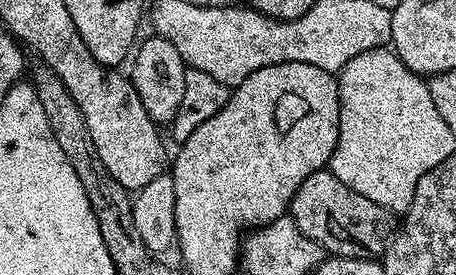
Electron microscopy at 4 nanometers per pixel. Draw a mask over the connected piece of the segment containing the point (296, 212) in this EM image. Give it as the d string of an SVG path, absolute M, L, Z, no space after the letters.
M329 168L308 175L308 179L300 183L290 201L288 216L308 239L335 257L381 258L396 232L396 221L389 209L380 207L380 203L372 203L372 199L364 199L364 195L340 183Z

